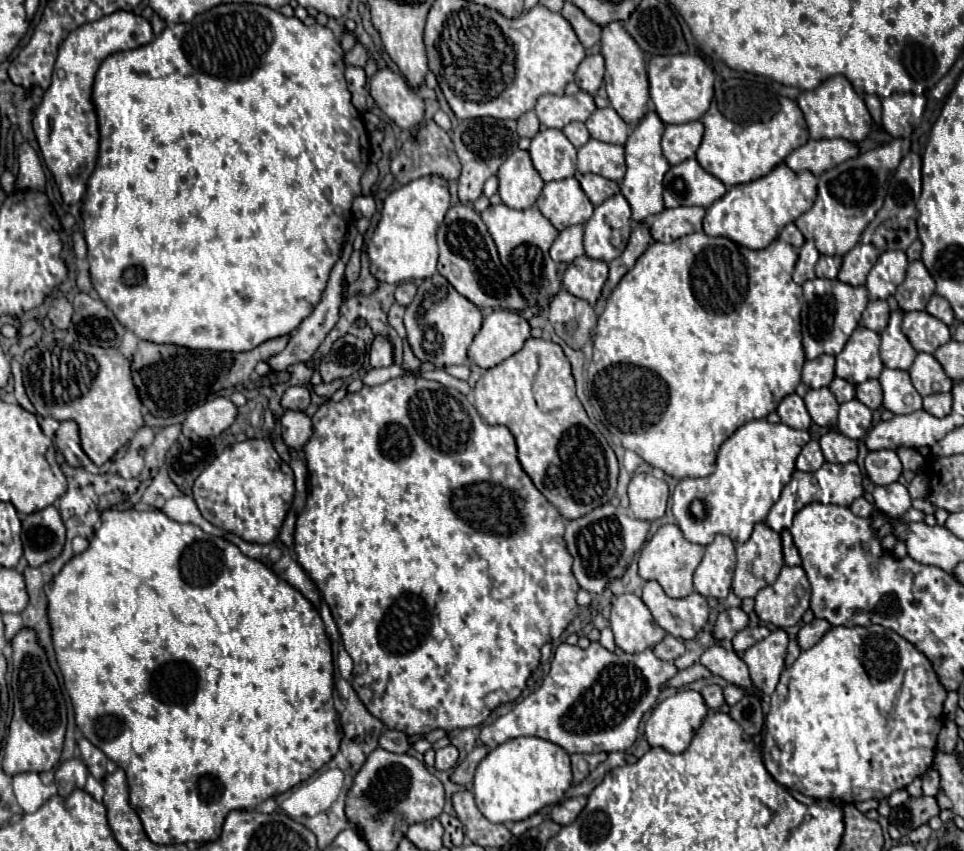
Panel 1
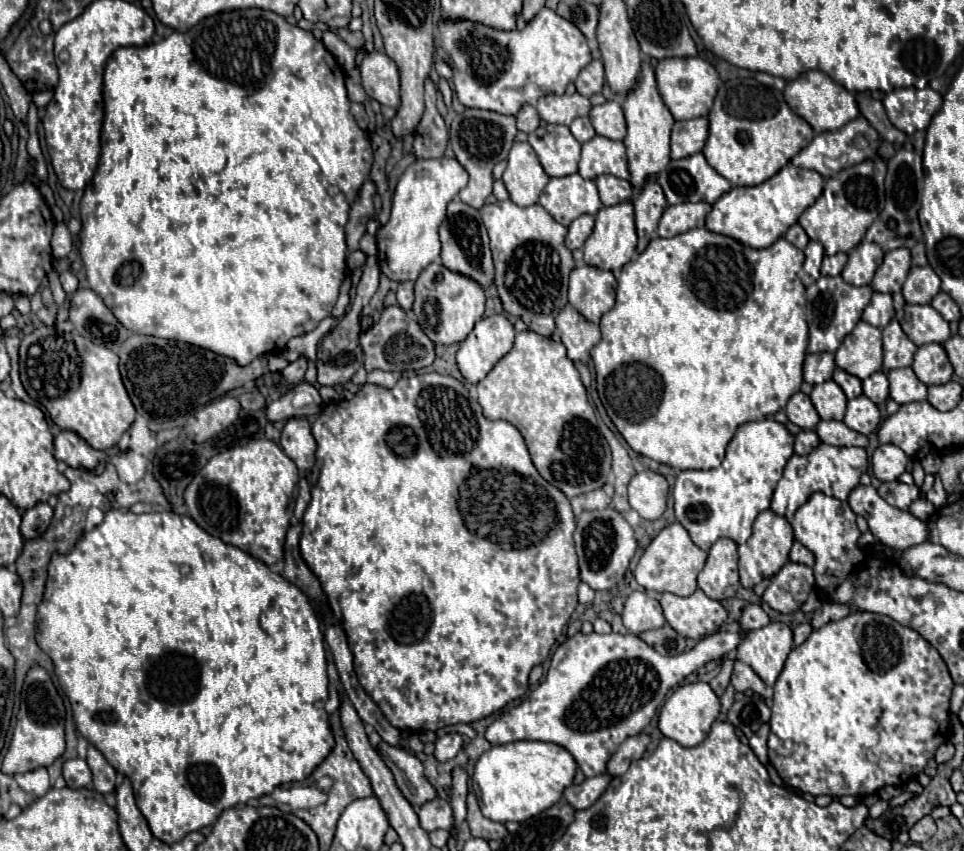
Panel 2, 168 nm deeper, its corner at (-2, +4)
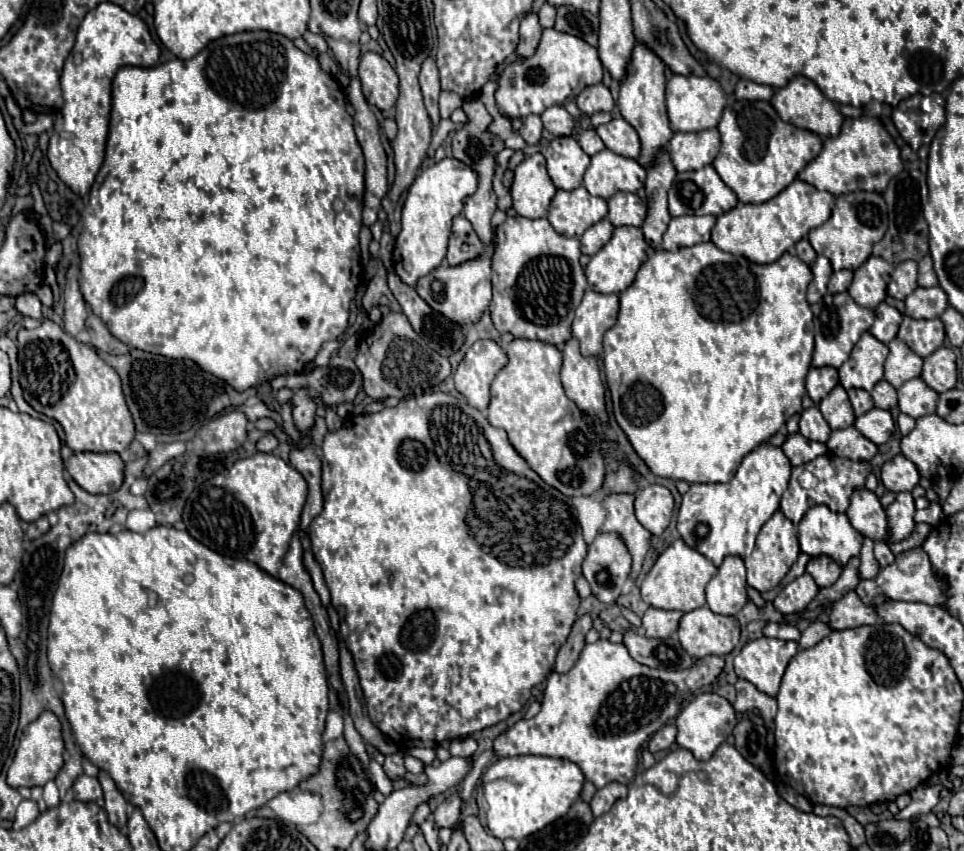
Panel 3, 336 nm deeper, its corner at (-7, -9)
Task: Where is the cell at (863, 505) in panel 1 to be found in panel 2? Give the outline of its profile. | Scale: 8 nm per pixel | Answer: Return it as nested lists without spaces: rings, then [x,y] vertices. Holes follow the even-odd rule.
[[[857,485],[853,489],[853,493],[849,495],[849,507],[857,513],[857,515],[863,515],[869,523],[869,529],[871,533],[881,541],[885,543],[887,547],[893,547],[893,549],[909,549],[909,547],[915,547],[915,545],[921,545],[925,543],[929,537],[931,537],[931,529],[925,521],[917,519],[915,515],[911,515],[909,511],[901,511],[901,509],[895,509],[891,507],[885,499],[881,499],[875,491],[875,487],[863,487],[863,485]]]

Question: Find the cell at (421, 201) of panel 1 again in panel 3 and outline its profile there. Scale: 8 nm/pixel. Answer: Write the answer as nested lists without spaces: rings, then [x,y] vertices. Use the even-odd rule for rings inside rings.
[[[444,158],[416,176],[402,210],[402,232],[394,244],[394,268],[402,282],[414,286],[420,276],[442,264],[452,220],[462,212],[464,200],[476,192],[476,186],[478,174],[456,158]]]

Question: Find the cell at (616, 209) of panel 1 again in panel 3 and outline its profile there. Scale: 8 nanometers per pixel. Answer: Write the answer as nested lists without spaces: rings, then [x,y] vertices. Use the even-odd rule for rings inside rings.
[[[620,226],[614,230],[610,242],[598,254],[594,254],[590,264],[586,266],[588,284],[594,292],[600,294],[620,294],[634,282],[634,276],[646,258],[648,258],[648,244],[644,240],[642,230],[634,226]]]

